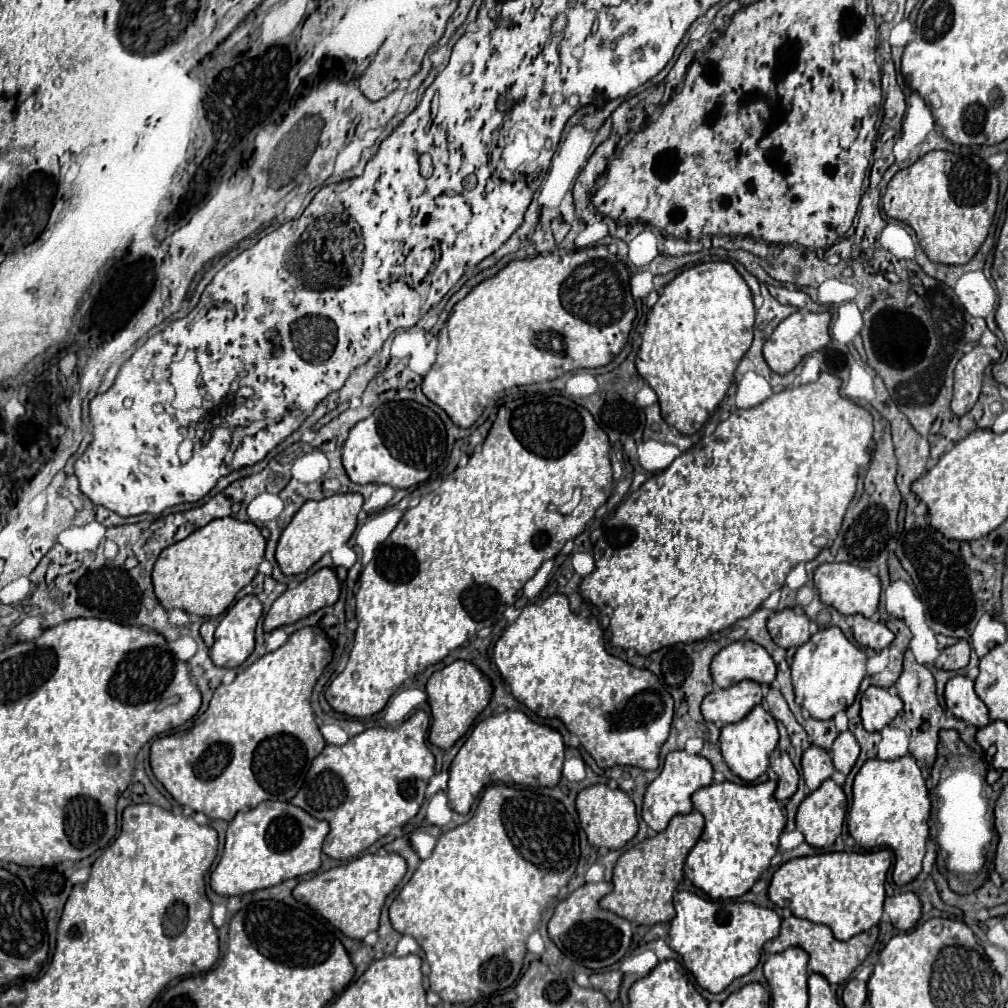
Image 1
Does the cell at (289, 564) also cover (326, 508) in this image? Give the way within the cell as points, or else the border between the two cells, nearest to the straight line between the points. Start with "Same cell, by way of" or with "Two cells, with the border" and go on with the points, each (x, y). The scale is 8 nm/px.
Same cell, by way of (303, 543), (314, 531)

